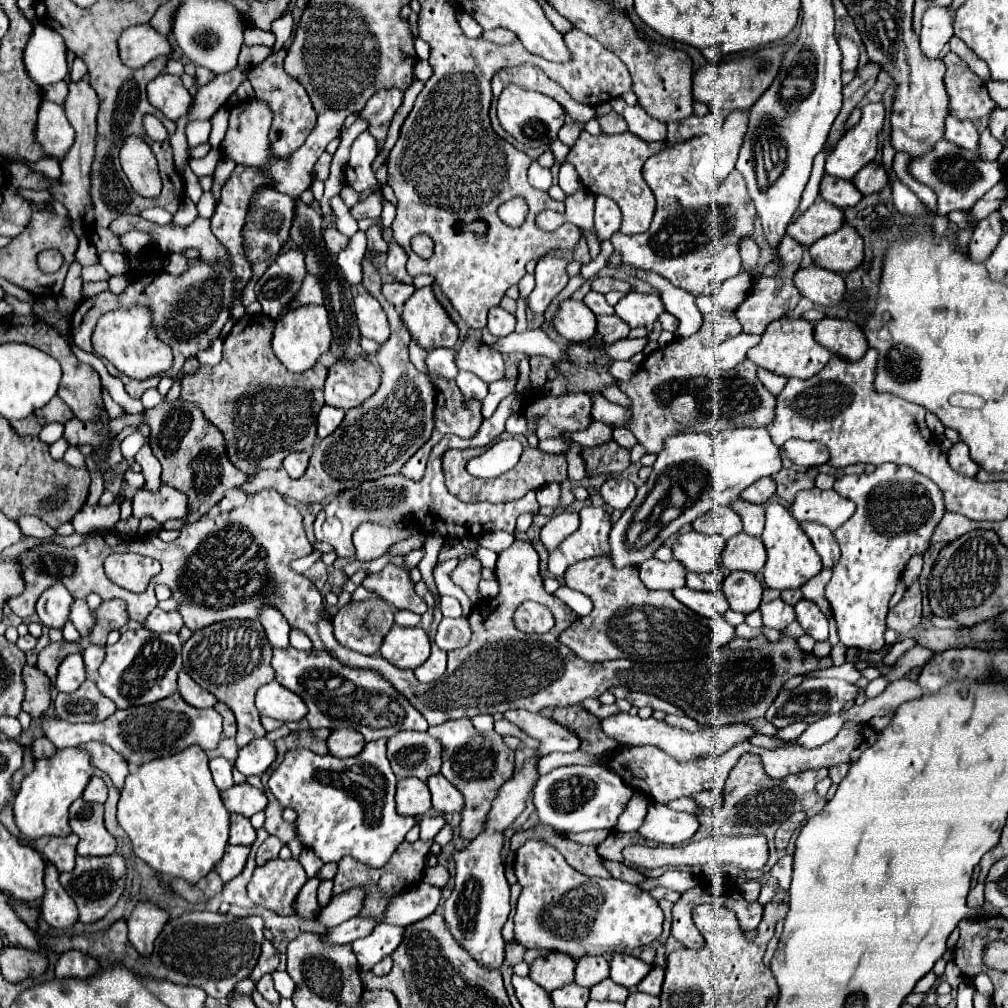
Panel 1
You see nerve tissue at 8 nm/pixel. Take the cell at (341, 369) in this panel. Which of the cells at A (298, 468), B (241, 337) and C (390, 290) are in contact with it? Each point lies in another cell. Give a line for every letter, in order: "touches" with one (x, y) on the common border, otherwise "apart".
A: apart
B: touches (324, 386)
C: apart

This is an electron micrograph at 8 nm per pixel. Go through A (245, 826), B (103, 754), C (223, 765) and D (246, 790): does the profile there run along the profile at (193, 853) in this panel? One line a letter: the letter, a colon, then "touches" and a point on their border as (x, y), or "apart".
A: touches (229, 829)
B: touches (124, 782)
C: touches (211, 776)
D: touches (223, 803)

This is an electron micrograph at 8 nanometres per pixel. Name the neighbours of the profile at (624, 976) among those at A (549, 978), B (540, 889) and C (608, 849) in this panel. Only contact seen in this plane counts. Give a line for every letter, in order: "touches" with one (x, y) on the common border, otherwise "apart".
A: apart
B: touches (618, 953)
C: apart

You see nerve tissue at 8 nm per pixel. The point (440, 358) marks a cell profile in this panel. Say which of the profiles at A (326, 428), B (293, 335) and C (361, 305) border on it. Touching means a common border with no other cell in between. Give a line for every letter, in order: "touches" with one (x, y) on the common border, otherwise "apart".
A: apart
B: apart
C: apart

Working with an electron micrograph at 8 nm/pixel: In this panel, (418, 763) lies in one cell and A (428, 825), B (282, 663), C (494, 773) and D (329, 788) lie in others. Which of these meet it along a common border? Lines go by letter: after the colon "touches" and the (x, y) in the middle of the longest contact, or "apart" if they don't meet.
A: apart
B: touches (407, 729)
C: touches (440, 749)
D: touches (389, 761)

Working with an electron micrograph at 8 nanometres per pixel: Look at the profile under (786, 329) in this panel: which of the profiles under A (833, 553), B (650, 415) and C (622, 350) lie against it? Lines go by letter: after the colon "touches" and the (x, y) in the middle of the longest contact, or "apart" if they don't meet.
A: apart
B: touches (752, 362)
C: apart

